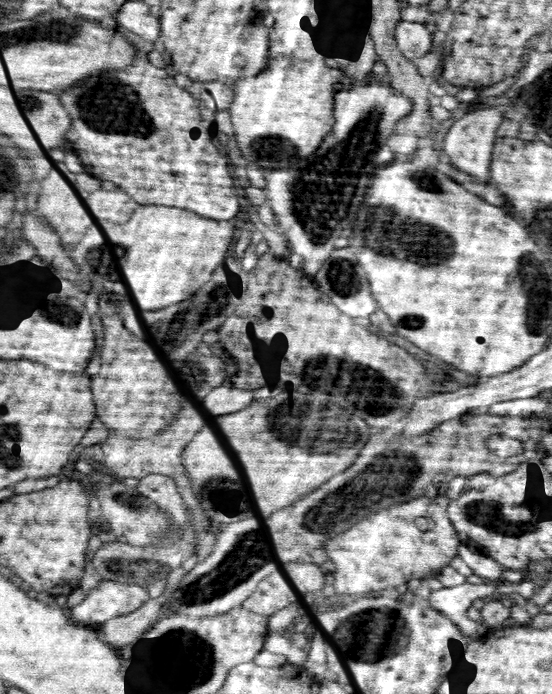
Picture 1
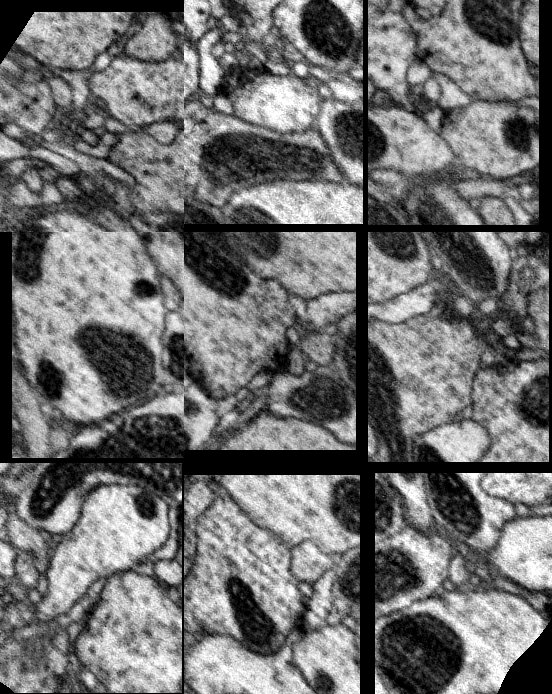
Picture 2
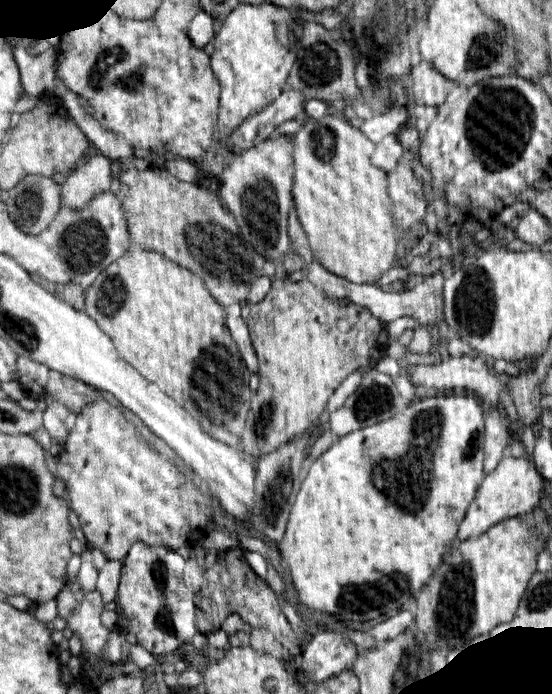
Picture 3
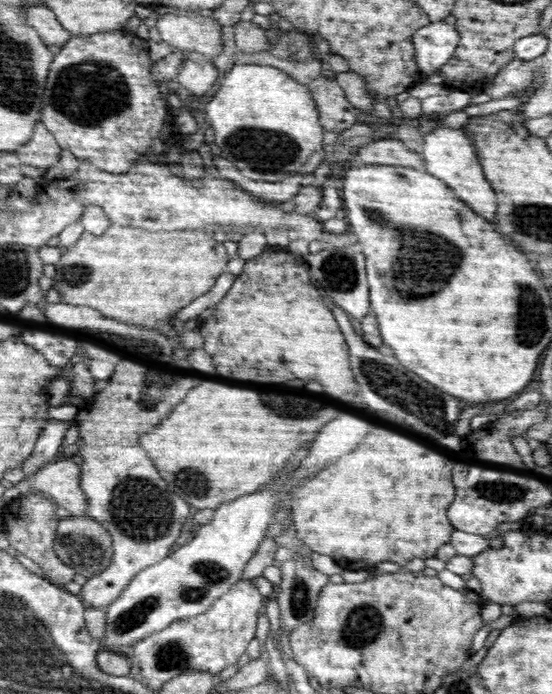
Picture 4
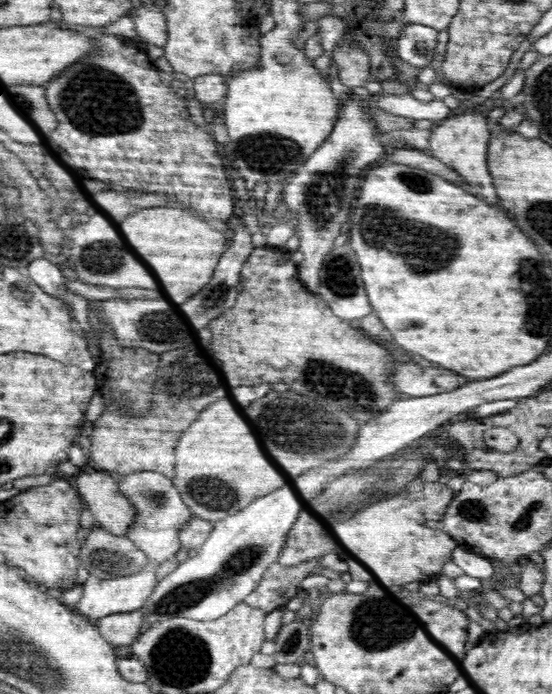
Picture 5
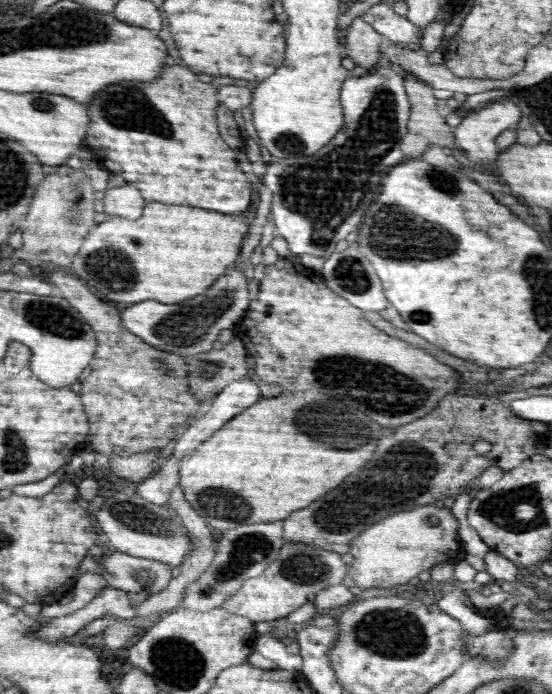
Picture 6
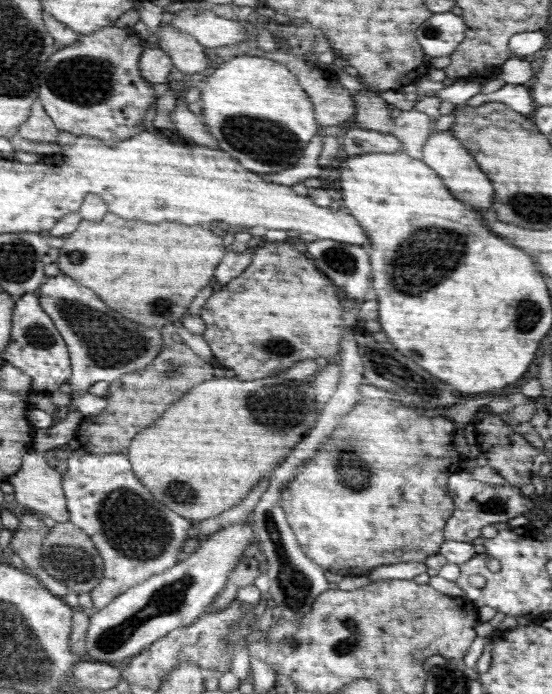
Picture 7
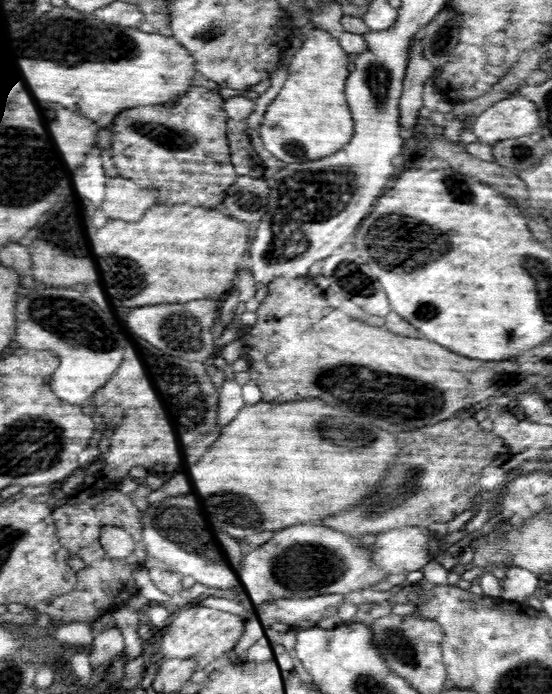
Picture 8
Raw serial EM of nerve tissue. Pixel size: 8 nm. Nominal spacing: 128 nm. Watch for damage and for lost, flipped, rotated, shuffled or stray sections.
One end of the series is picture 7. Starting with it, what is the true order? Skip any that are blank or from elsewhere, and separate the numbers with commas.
7, 4, 3, 5, 1, 6, 2, 8

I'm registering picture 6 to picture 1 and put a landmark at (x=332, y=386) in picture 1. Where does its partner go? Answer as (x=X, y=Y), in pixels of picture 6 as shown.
(x=340, y=382)

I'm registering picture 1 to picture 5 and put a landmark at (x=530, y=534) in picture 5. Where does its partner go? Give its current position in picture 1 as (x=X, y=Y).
(x=529, y=533)

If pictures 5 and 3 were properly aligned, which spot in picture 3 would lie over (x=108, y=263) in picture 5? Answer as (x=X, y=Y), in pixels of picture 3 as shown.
(x=316, y=157)

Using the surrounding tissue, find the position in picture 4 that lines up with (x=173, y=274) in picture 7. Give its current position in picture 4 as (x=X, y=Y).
(x=170, y=286)

